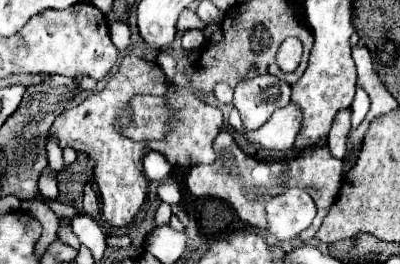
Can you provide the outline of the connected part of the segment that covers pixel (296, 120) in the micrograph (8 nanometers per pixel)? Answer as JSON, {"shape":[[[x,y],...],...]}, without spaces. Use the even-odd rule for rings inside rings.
{"shape":[[[288,103],[282,109],[276,109],[274,115],[256,131],[246,133],[252,143],[260,143],[268,151],[290,149],[294,139],[302,127],[302,115],[298,115],[298,107]]]}

